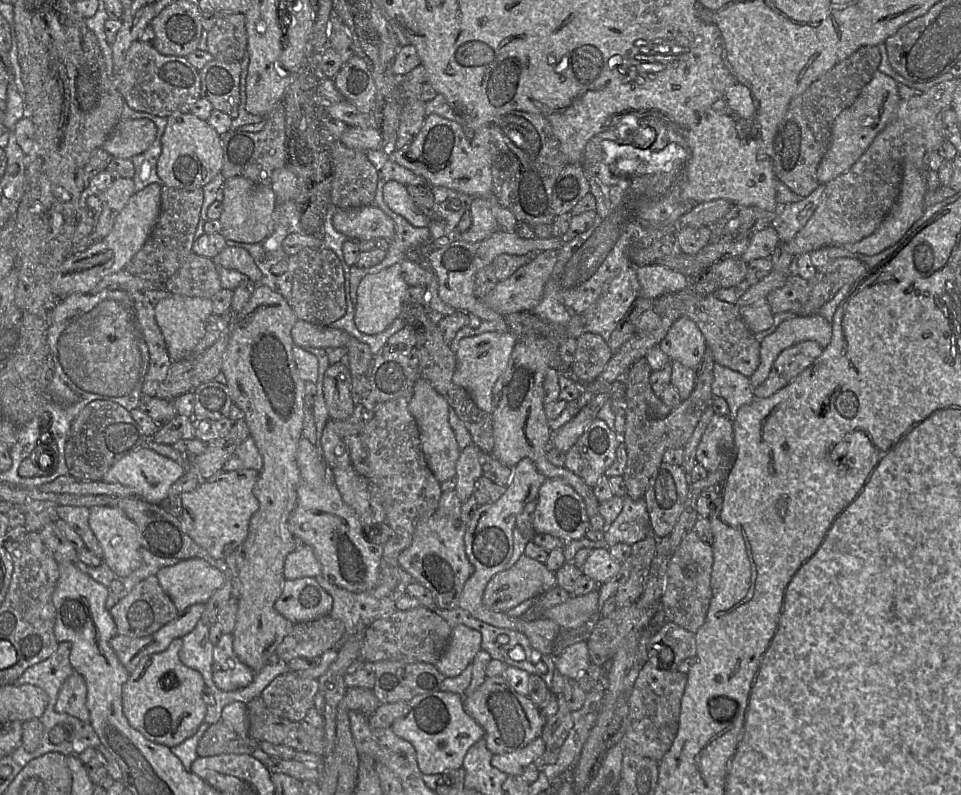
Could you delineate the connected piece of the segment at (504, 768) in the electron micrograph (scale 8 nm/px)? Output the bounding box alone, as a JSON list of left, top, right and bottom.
[491,737,544,775]

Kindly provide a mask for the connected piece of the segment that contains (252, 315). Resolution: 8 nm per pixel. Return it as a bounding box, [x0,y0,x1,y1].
[221,284,305,672]

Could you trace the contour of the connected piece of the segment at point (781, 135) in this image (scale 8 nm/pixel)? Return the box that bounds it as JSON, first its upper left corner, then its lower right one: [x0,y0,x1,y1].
[773,46,880,198]

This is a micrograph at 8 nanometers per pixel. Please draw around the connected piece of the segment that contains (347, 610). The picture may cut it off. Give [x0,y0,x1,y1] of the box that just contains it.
[315,559,413,650]

